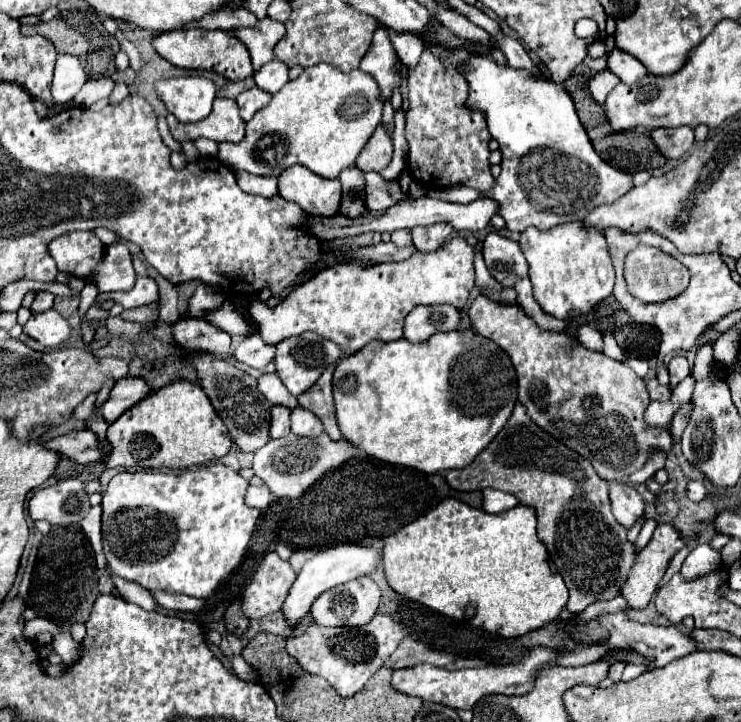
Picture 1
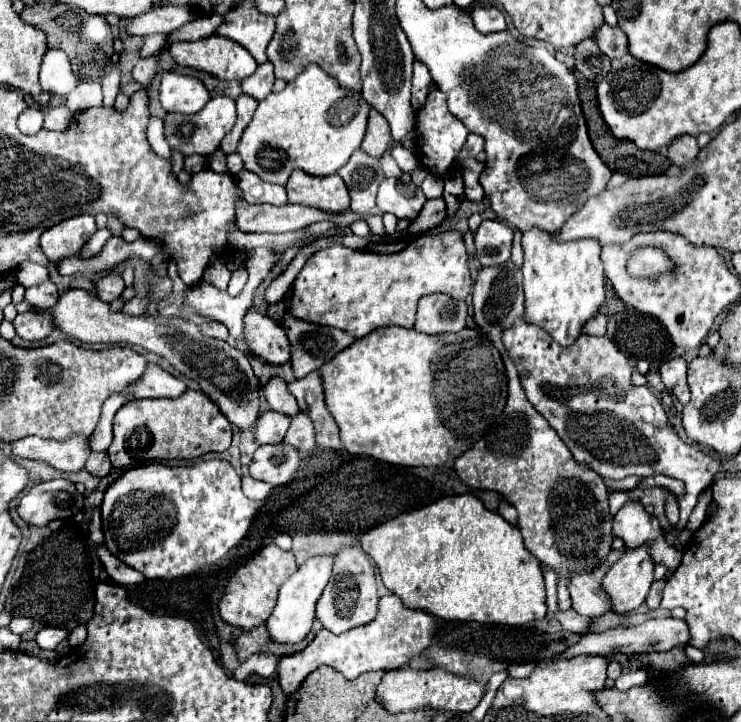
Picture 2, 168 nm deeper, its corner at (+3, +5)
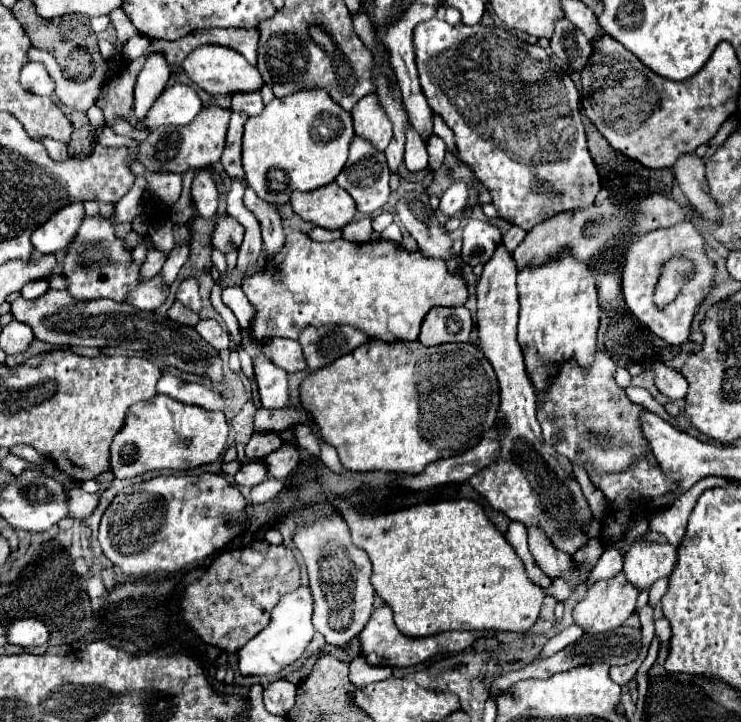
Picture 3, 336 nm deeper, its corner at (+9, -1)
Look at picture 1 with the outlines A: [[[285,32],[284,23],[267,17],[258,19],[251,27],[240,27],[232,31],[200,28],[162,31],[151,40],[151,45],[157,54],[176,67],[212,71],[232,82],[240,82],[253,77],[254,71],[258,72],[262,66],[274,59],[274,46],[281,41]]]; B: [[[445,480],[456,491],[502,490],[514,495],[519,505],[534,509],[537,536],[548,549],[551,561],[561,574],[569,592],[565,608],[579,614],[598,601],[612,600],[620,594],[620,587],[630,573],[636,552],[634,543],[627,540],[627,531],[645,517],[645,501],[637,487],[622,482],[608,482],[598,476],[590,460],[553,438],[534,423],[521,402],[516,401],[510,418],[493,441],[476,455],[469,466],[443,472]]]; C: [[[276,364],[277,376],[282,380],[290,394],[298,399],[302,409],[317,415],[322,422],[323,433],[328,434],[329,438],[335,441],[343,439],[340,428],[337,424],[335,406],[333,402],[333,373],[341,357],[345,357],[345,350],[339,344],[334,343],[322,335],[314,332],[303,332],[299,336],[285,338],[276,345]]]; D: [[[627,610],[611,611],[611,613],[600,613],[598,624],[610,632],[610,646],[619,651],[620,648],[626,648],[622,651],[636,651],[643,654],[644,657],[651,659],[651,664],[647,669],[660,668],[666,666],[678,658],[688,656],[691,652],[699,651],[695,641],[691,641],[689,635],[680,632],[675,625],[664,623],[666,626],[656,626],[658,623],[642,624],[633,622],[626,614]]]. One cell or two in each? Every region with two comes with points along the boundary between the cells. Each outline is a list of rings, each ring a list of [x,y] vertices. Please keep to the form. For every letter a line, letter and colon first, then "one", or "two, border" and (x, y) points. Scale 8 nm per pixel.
A: two, border (231, 31), (247, 50), (254, 70)
B: two, border (609, 483), (608, 497), (612, 515), (627, 530)
C: two, border (336, 363), (330, 364), (317, 380), (298, 397)
D: one

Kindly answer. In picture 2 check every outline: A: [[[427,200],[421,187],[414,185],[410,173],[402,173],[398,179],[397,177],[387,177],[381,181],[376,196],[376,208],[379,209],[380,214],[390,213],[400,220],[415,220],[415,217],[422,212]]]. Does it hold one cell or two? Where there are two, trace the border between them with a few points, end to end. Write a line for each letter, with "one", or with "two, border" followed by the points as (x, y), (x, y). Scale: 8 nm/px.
A: one

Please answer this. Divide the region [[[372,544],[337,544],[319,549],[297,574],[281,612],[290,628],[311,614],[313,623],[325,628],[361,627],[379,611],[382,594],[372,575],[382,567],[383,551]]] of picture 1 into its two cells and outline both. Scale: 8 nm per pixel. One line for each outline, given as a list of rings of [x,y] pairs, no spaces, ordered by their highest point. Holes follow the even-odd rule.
[[[337,544],[326,549],[319,549],[312,556],[304,567],[297,574],[297,578],[288,591],[286,601],[282,605],[281,612],[284,613],[284,619],[290,628],[296,629],[296,626],[310,615],[313,603],[317,601],[318,596],[326,591],[334,589],[341,584],[350,582],[353,578],[360,575],[372,576],[382,567],[383,551],[378,548],[374,550],[372,544]]]
[[[360,575],[358,578],[353,578],[350,582],[334,587],[318,596],[310,612],[311,617],[314,618],[313,623],[325,628],[365,626],[379,611],[382,597],[380,592],[372,576]]]

